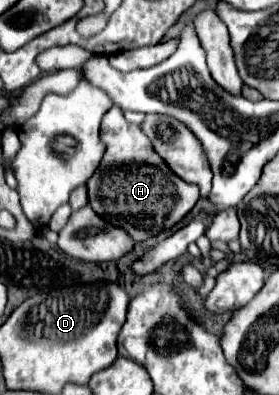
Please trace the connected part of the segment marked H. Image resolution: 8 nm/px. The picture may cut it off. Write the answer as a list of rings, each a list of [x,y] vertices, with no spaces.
[[[113,106],[103,116],[101,140],[105,144],[105,156],[101,168],[87,182],[89,206],[113,226],[127,230],[135,242],[173,228],[197,204],[199,188],[183,182],[169,170],[141,128],[123,118],[121,108]]]

